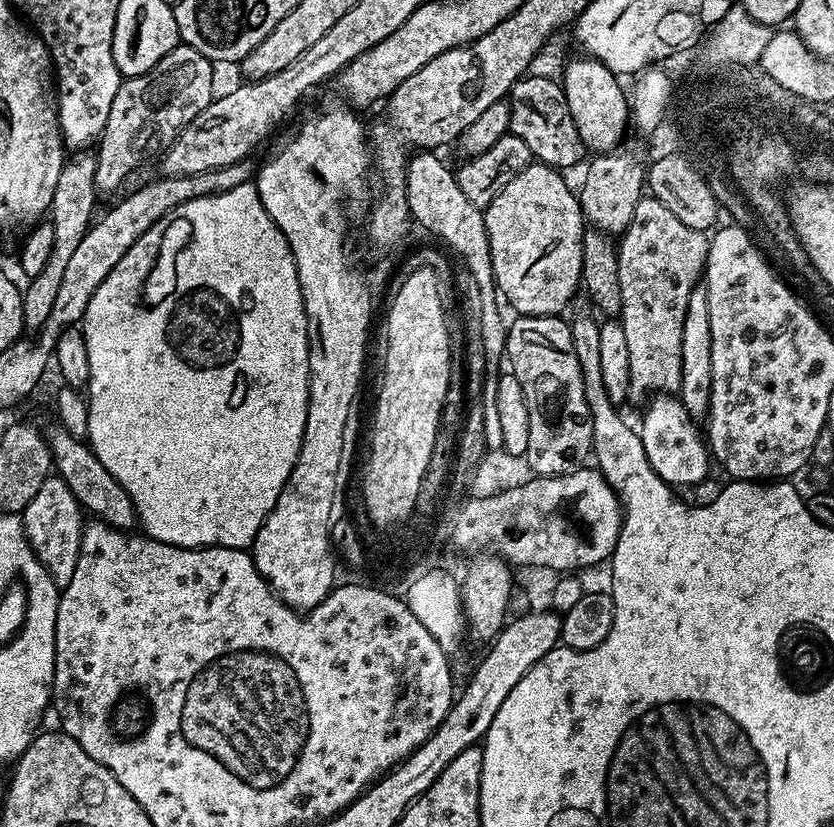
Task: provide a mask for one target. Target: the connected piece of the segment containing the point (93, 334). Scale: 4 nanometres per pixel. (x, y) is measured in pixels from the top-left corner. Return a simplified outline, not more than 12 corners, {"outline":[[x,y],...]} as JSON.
{"outline":[[255,183],[167,212],[82,321],[143,531],[251,549],[308,409]]}

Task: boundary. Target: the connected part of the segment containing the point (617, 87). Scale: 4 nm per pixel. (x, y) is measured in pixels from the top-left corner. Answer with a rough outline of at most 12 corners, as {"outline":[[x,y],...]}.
{"outline":[[572,60],[562,87],[585,149],[620,147],[630,100],[603,62]]}

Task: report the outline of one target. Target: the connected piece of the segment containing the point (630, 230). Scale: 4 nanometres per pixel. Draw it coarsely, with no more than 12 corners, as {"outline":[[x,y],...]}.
{"outline":[[641,198],[618,240],[629,397],[676,394],[709,237]]}

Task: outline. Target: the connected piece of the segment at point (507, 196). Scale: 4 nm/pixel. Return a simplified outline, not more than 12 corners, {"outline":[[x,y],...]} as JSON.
{"outline":[[533,162],[483,209],[493,278],[520,316],[581,287],[580,197]]}

